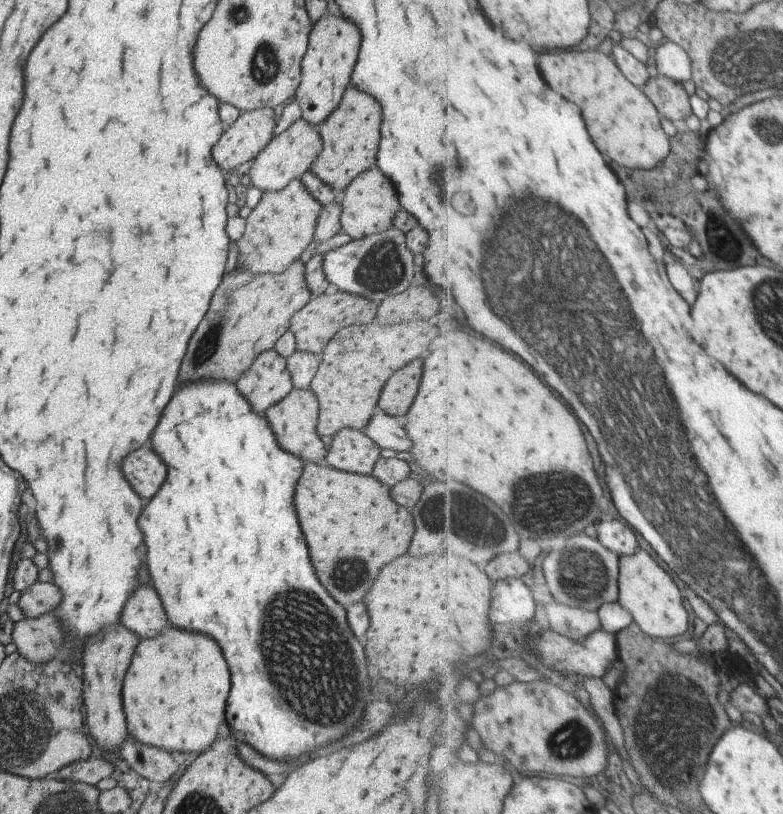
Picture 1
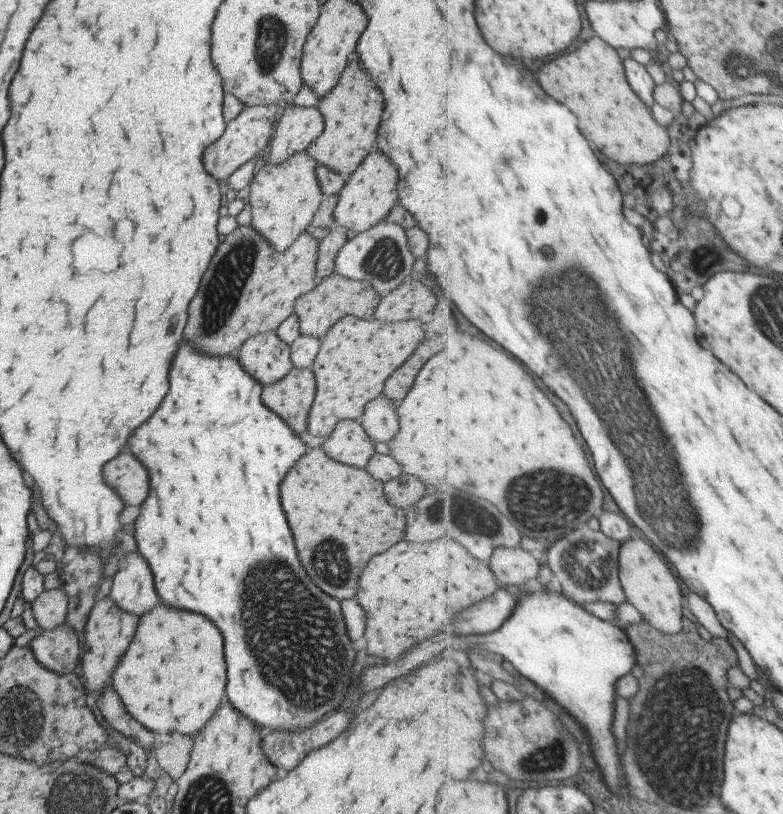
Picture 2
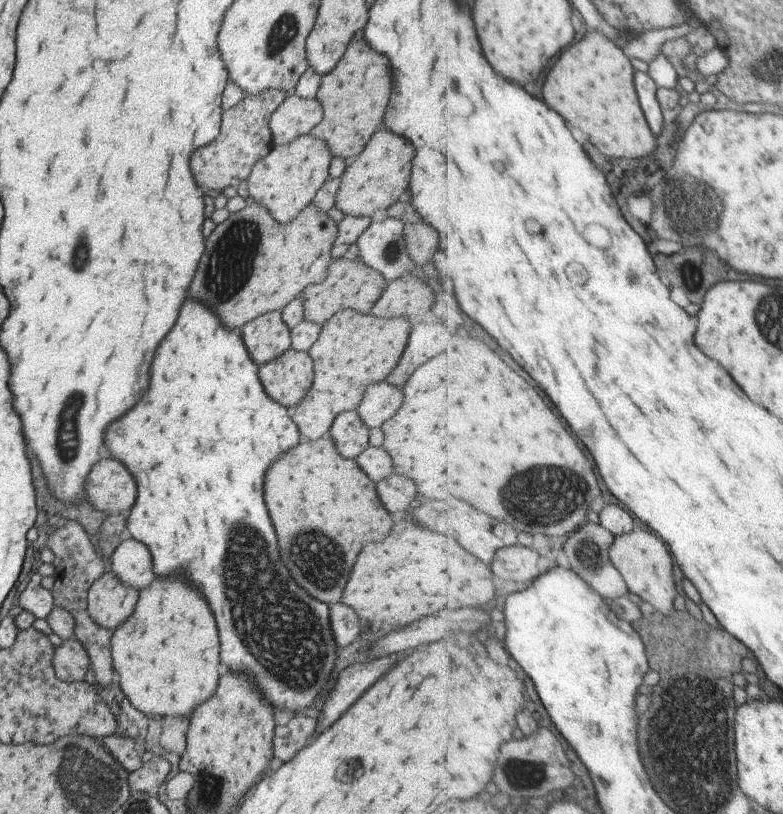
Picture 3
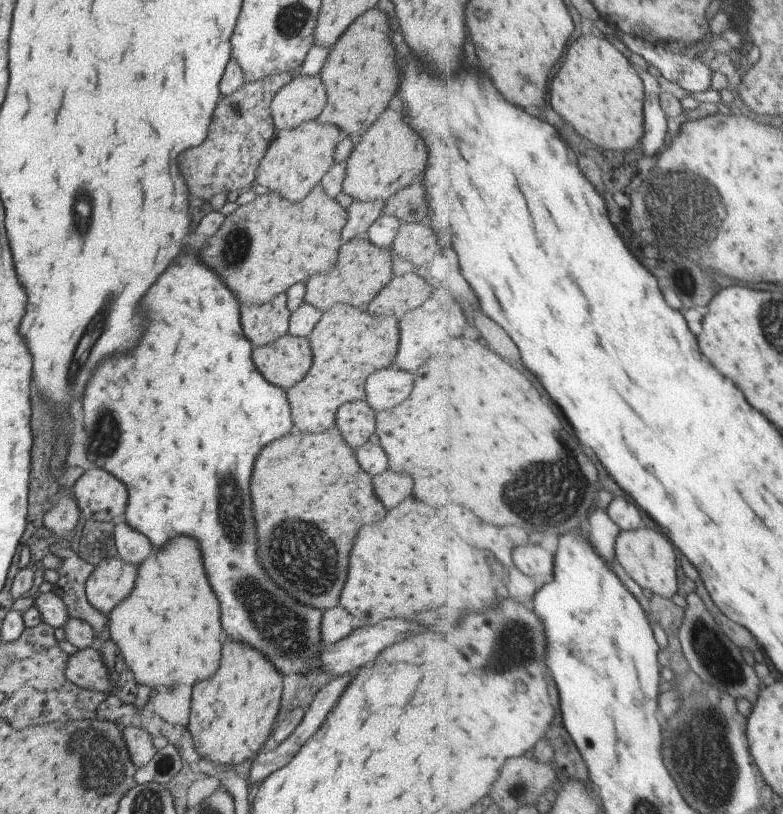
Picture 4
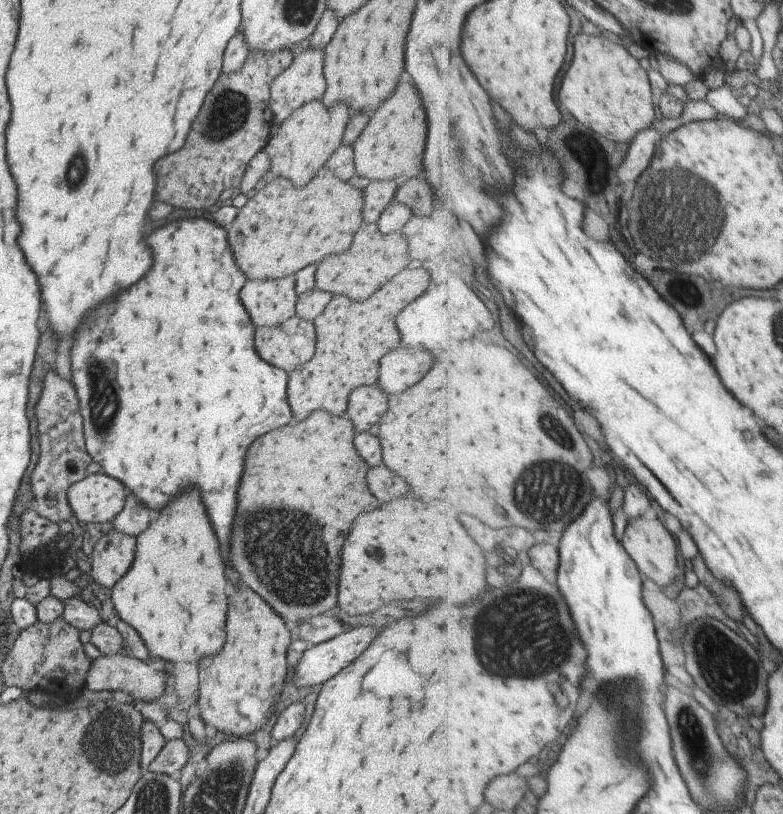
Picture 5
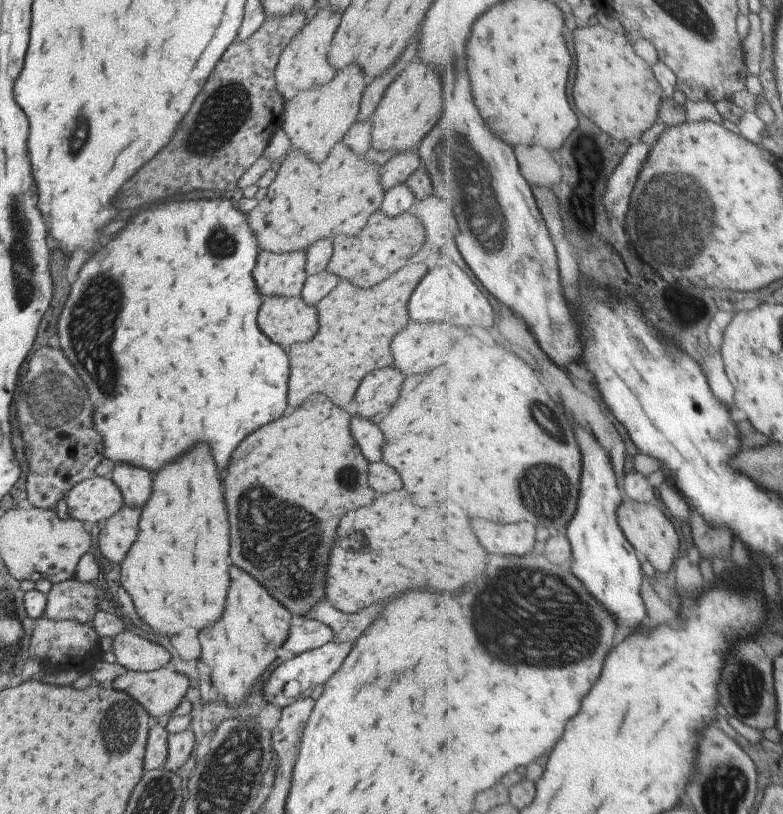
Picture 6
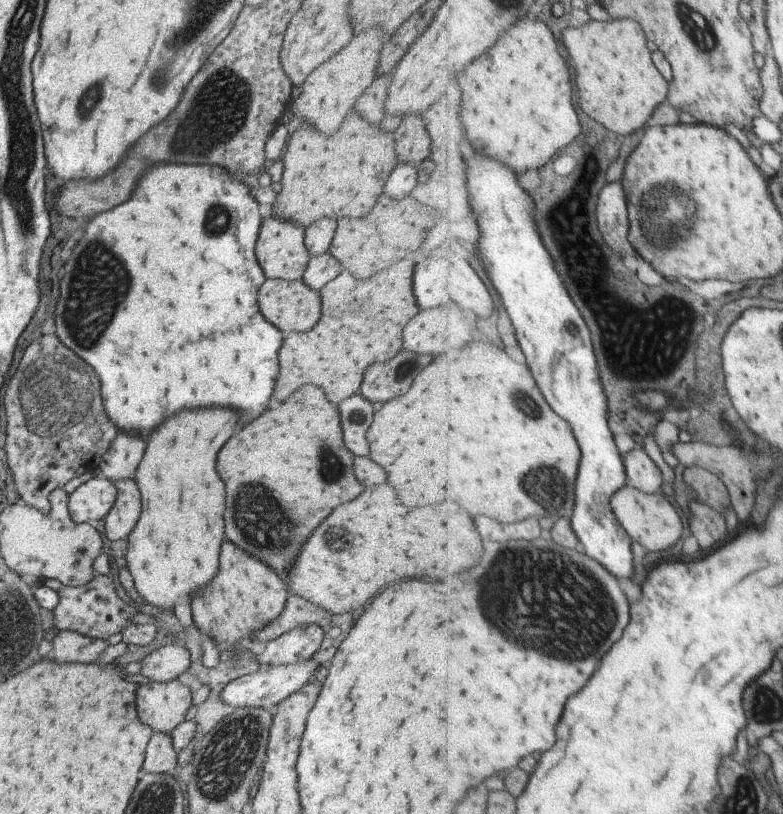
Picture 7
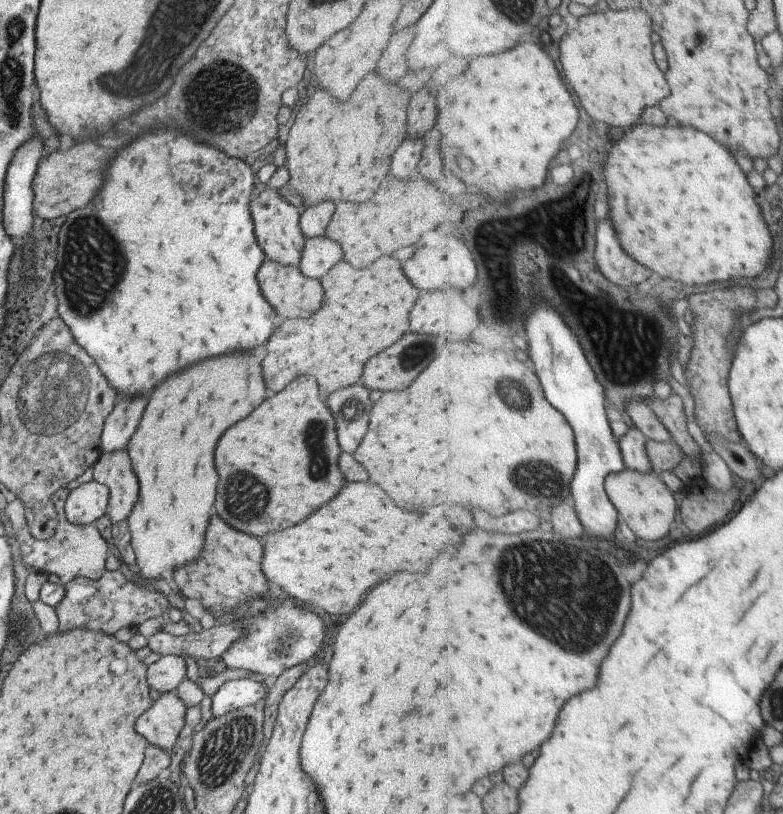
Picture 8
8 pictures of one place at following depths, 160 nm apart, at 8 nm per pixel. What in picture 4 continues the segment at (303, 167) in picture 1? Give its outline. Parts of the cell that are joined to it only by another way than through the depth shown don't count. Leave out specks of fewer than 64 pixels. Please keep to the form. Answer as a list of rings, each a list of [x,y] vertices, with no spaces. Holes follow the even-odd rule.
[[[298,74],[287,81],[269,103],[274,128],[287,130],[317,118],[325,104],[325,88],[321,78]]]

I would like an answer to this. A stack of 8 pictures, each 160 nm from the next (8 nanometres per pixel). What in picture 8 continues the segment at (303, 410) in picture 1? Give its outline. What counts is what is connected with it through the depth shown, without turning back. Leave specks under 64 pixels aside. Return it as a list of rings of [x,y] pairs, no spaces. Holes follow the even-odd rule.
[[[265,256],[257,270],[257,284],[259,284],[259,290],[261,290],[263,298],[267,300],[267,304],[271,304],[275,308],[275,312],[281,316],[295,316],[295,318],[311,316],[311,312],[315,312],[319,308],[321,298],[323,298],[319,282],[303,276],[301,271],[297,270],[297,265],[281,266]]]

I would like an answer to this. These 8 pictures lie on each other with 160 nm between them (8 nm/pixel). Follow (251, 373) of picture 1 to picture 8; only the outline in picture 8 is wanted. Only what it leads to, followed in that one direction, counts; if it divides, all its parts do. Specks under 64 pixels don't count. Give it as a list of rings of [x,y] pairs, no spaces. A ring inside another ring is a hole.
[[[263,187],[257,194],[257,198],[249,201],[249,212],[252,222],[252,229],[265,257],[277,260],[279,264],[298,264],[304,243],[301,234],[299,217],[300,211],[287,203],[279,195],[279,189]]]

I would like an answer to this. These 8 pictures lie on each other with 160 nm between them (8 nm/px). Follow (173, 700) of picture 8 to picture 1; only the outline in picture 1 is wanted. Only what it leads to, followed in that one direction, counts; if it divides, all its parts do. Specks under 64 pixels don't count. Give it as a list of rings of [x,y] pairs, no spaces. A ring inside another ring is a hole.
[[[44,614],[36,619],[24,618],[12,626],[10,642],[25,660],[46,663],[51,659],[63,660],[66,638],[53,614]]]

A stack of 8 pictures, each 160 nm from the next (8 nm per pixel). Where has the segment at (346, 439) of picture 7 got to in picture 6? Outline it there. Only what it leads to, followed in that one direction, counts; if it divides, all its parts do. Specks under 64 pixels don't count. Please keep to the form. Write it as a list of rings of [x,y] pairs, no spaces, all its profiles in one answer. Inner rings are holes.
[[[351,416],[349,432],[351,432],[353,440],[357,442],[365,460],[369,460],[369,462],[379,462],[381,460],[383,438],[381,438],[379,428],[373,422],[369,422],[366,418],[359,418],[359,416]]]

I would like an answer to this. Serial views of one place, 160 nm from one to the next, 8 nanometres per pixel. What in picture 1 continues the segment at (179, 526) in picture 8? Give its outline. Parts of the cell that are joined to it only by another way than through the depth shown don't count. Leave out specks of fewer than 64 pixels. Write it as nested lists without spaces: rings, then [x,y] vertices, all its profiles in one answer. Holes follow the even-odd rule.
[[[167,626],[163,632],[159,632],[155,638],[145,638],[145,640],[139,640],[139,644],[135,646],[135,652],[131,656],[131,662],[129,662],[129,668],[125,672],[125,678],[123,678],[123,686],[121,686],[121,706],[123,706],[123,714],[125,714],[125,724],[127,724],[127,734],[137,738],[139,742],[143,744],[149,744],[149,746],[157,746],[157,748],[165,748],[169,754],[169,750],[175,750],[177,753],[187,752],[187,750],[195,750],[195,752],[203,752],[211,742],[213,738],[217,736],[217,728],[219,728],[219,722],[223,718],[223,712],[225,712],[225,698],[227,698],[227,692],[229,692],[229,672],[225,668],[225,660],[223,660],[223,654],[219,652],[215,640],[211,640],[209,636],[205,634],[199,634],[199,632],[185,632],[185,630],[179,630],[179,628],[173,628],[173,626]]]

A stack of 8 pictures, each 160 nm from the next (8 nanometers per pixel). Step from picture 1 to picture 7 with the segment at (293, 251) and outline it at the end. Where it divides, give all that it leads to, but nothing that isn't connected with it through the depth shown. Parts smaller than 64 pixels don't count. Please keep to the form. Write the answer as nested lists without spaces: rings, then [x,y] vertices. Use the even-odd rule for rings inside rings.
[[[371,26],[363,32],[357,32],[337,54],[319,64],[315,72],[305,78],[305,82],[301,84],[303,92],[293,102],[293,112],[299,114],[303,120],[309,120],[324,135],[332,135],[335,128],[341,124],[343,116],[359,98],[359,94],[371,84],[383,42],[383,30],[379,26]]]

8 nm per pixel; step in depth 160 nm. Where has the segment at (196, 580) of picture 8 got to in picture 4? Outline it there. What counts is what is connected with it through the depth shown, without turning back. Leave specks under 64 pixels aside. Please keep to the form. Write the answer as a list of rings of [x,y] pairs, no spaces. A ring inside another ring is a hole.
[[[222,640],[221,660],[213,676],[191,686],[187,724],[196,753],[214,765],[248,760],[271,734],[281,700],[282,674],[275,665],[243,641]]]

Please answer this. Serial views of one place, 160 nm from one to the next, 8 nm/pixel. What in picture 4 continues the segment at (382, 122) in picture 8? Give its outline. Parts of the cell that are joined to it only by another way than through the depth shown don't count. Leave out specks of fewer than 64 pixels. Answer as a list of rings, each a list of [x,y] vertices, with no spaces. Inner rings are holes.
[[[317,184],[299,202],[285,200],[279,193],[268,191],[246,205],[239,205],[224,217],[221,226],[199,246],[199,258],[217,272],[217,276],[235,292],[237,300],[261,304],[271,296],[285,292],[291,284],[307,280],[313,274],[331,270],[337,260],[337,248],[341,240],[341,228],[345,224],[346,210],[331,198],[327,198]]]

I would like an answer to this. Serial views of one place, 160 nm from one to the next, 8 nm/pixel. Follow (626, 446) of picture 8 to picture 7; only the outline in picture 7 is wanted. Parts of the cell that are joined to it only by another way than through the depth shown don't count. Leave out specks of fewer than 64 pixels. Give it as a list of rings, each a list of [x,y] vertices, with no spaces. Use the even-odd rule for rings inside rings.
[[[644,445],[635,446],[623,458],[626,463],[628,484],[633,484],[639,490],[649,494],[661,490],[664,481],[662,470]]]

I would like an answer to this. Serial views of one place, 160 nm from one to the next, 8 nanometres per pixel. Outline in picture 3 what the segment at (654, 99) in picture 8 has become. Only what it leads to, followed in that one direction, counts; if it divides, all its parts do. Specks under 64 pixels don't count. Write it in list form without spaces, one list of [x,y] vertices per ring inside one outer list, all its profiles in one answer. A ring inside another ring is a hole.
[[[589,30],[577,44],[573,44],[557,60],[557,64],[553,66],[553,70],[545,80],[543,96],[545,96],[545,102],[563,116],[563,120],[579,128],[585,136],[588,136],[592,147],[597,146],[605,156],[631,159],[643,159],[649,156],[651,160],[651,156],[657,154],[656,136],[643,110],[635,84],[635,73],[636,70],[631,66],[630,58],[625,56],[621,48],[617,48],[607,35]]]

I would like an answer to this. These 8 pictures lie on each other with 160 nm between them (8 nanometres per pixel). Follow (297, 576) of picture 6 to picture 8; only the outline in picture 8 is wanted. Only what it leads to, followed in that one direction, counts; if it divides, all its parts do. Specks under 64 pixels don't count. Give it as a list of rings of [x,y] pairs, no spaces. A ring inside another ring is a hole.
[[[311,376],[291,380],[281,392],[265,398],[247,418],[235,422],[217,440],[213,454],[219,476],[213,502],[217,516],[231,524],[231,528],[259,539],[269,530],[297,524],[331,500],[343,484],[335,464],[337,448],[333,418],[319,398],[315,380]],[[227,456],[245,462],[245,468],[231,466]]]

